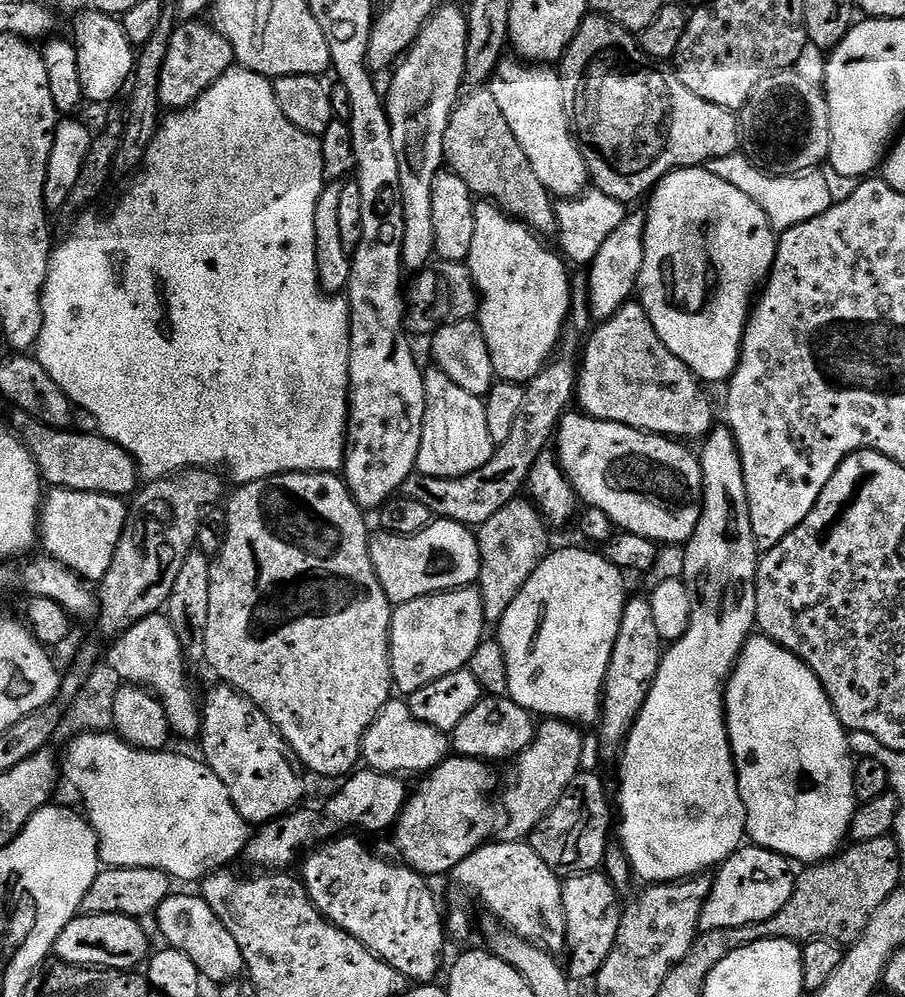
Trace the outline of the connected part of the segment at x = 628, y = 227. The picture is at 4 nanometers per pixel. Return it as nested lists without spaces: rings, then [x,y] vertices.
[[[643,211],[625,215],[622,226],[602,242],[602,250],[593,258],[587,269],[588,305],[592,311],[592,319],[603,322],[614,318],[622,306],[633,299],[637,291],[642,266],[644,265],[644,222],[646,216]]]

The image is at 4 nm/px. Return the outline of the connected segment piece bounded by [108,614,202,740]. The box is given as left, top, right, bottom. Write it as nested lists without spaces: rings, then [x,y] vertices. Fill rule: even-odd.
[[[157,614],[147,616],[138,620],[130,630],[126,630],[122,635],[115,637],[108,648],[108,664],[112,667],[112,672],[116,676],[121,676],[123,683],[128,686],[139,686],[151,690],[162,702],[166,710],[168,724],[172,728],[173,737],[181,736],[184,740],[192,740],[201,735],[202,732],[202,704],[196,701],[196,692],[192,689],[192,680],[188,677],[189,661],[182,650],[182,642],[178,642],[178,634],[170,626],[167,615]]]

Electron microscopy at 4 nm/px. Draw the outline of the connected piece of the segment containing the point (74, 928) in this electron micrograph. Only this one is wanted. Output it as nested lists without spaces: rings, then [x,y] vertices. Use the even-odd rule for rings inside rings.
[[[87,914],[77,915],[58,934],[54,949],[55,959],[63,964],[79,964],[82,968],[118,968],[136,970],[145,963],[150,955],[148,948],[148,932],[135,916],[119,916],[119,914]]]

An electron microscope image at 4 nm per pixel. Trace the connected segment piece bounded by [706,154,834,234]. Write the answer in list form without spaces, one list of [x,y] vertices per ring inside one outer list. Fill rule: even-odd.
[[[743,154],[714,158],[708,161],[706,167],[709,172],[722,178],[722,182],[730,182],[730,186],[742,190],[742,194],[746,194],[750,202],[758,205],[766,214],[772,231],[777,234],[790,230],[802,222],[810,222],[810,218],[826,214],[826,210],[834,203],[832,188],[820,170],[802,172],[799,176],[771,176]]]

